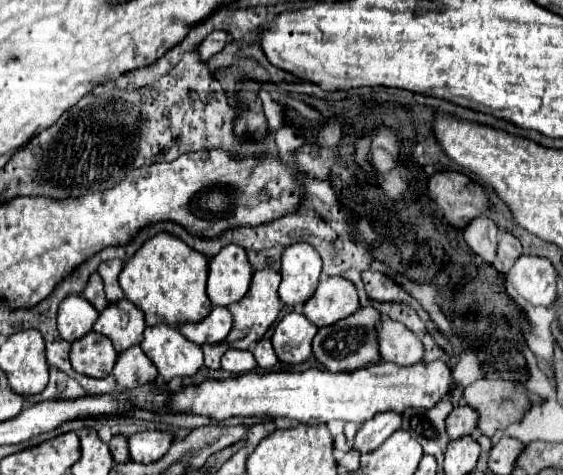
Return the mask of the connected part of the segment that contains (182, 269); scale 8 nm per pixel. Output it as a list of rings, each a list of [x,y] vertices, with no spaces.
[[[158,233],[124,263],[120,287],[126,299],[144,313],[146,327],[154,327],[158,323],[180,327],[184,323],[198,323],[208,317],[212,303],[206,295],[206,279],[208,259],[202,257],[202,253],[196,253],[178,237]]]

